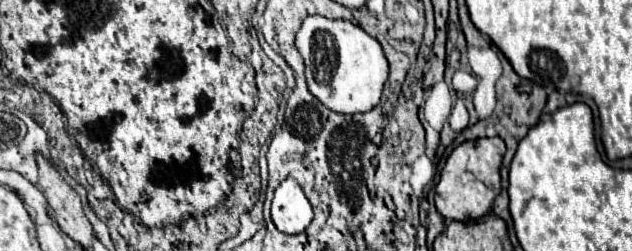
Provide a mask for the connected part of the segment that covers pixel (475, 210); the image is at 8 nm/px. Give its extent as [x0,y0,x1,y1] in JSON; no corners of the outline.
[436,138,506,220]

